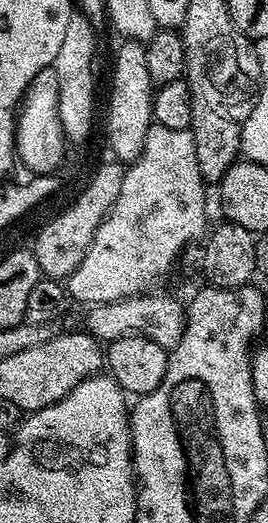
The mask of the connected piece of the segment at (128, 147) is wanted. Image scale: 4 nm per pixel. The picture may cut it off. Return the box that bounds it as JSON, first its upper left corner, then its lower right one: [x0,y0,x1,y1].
[106,40,156,162]

